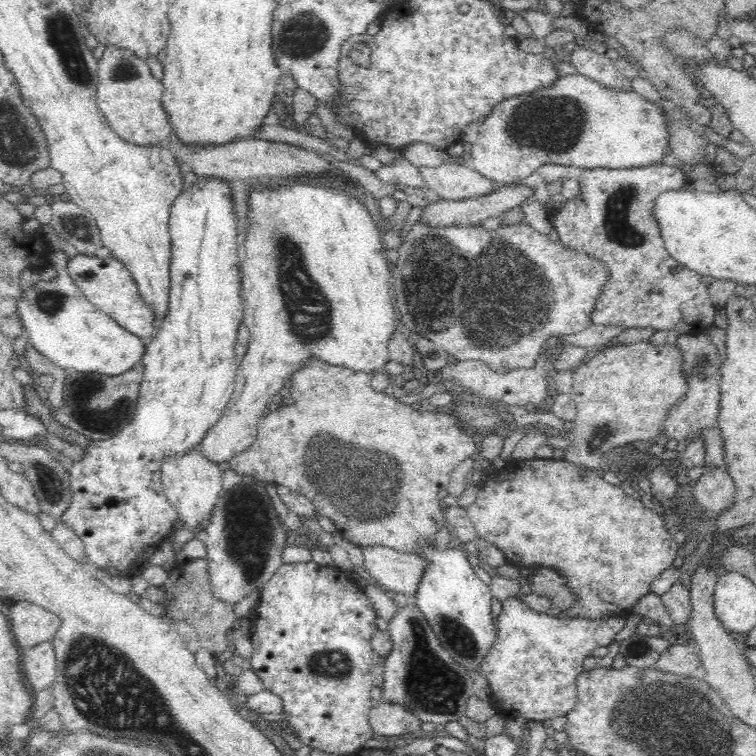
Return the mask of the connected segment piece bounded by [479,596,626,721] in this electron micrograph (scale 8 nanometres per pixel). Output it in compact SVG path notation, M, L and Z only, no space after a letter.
M518 596L507 598L502 603L502 610L497 618L496 642L486 652L479 669L492 689L490 704L504 717L523 716L530 721L566 715L577 706L576 678L584 672L584 659L591 656L596 648L609 646L614 636L626 626L626 617L604 617L596 620L554 617L530 609Z

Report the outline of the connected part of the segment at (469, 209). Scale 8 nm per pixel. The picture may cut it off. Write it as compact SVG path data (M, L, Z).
M526 184L502 185L498 190L494 190L492 194L486 194L486 196L476 196L474 198L466 198L466 200L442 199L433 203L429 202L423 208L419 222L430 227L479 225L485 218L494 217L515 206L520 206L528 198L533 198L532 196L533 191Z

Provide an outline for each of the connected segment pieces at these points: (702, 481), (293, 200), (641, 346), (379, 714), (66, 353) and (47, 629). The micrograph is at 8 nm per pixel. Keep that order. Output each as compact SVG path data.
M706 467L695 482L693 496L709 518L715 519L724 509L729 509L736 498L735 483L727 467Z
M267 178L250 179L249 186L252 187L248 194L248 219L249 228L245 231L242 245L242 261L241 261L241 297L244 299L243 311L244 316L242 322L247 326L250 333L249 345L246 354L239 360L239 365L234 379L234 390L228 402L224 415L218 423L211 429L207 430L206 437L202 439L200 444L200 453L208 461L219 465L222 462L230 461L232 458L238 457L248 448L256 443L257 423L260 418L267 416L273 407L272 396L276 396L291 380L292 374L298 372L310 358L318 358L326 364L332 366L345 366L352 370L360 372L380 373L384 371L386 362L390 360L388 352L388 340L392 338L392 334L396 331L396 325L399 320L398 311L395 308L394 300L391 298L391 268L392 263L388 261L388 256L382 252L383 241L380 238L379 226L372 221L370 213L364 206L364 196L356 192L345 192L340 188L330 188L330 186L314 186L314 184L306 184L306 182L289 182L286 178Z
M642 340L630 345L613 345L579 365L570 390L577 408L572 446L560 460L582 468L607 468L603 459L613 449L636 441L649 441L664 427L671 408L688 392L682 373L682 351L676 345L652 345Z
M379 701L368 713L368 722L374 733L382 736L402 736L421 728L422 721L400 704Z
M60 270L57 275L56 280L40 279L34 286L24 290L18 302L18 313L20 313L20 321L22 321L28 342L60 368L74 369L78 372L96 372L108 376L120 376L132 370L142 360L145 353L142 338L120 326L109 314L98 310L82 294L69 272Z
M28 601L10 603L8 616L13 640L26 649L50 641L56 630L62 628L57 614Z

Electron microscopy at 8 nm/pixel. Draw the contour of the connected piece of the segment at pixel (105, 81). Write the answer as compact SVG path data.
M108 45L97 64L97 103L111 129L138 146L153 146L167 139L173 128L162 106L163 83L152 76L144 59L134 52Z

